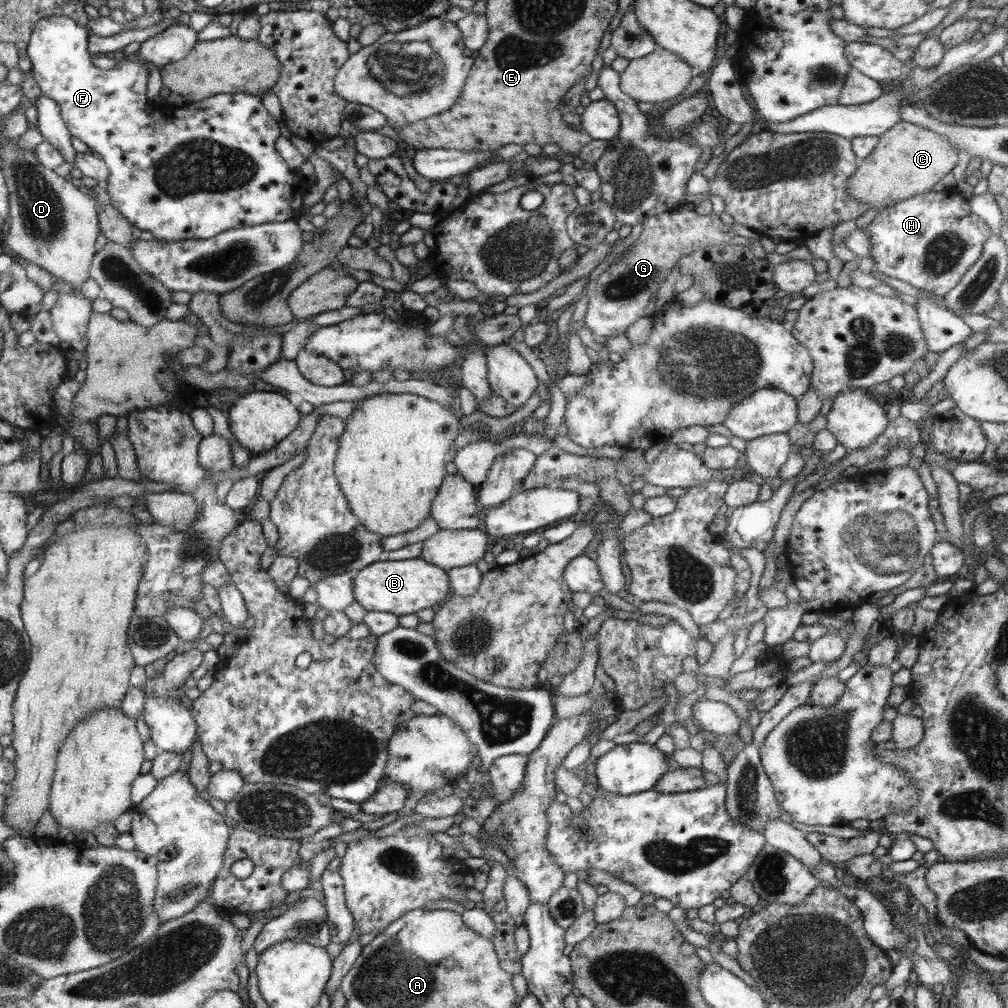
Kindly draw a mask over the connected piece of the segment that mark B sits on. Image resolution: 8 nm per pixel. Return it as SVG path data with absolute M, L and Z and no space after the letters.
M422 558L399 561L387 559L366 566L365 569L355 571L353 595L355 601L370 612L391 612L396 614L396 616L414 614L421 612L424 608L439 606L444 603L444 600L447 600L446 596L450 592L450 588L448 588L448 575L442 567L434 566L433 563L426 562Z

